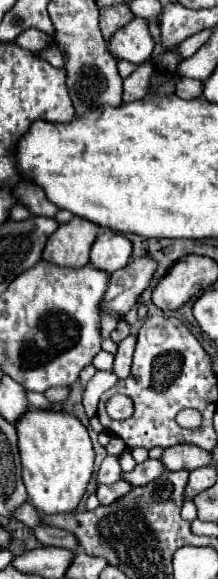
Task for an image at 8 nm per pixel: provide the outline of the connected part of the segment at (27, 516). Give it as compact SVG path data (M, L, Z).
M24 505L22 509L18 509L18 513L16 513L16 519L18 521L22 521L24 525L28 525L28 527L38 527L38 525L44 525L42 523L42 517L40 517L40 513L36 511L36 507L34 505Z

